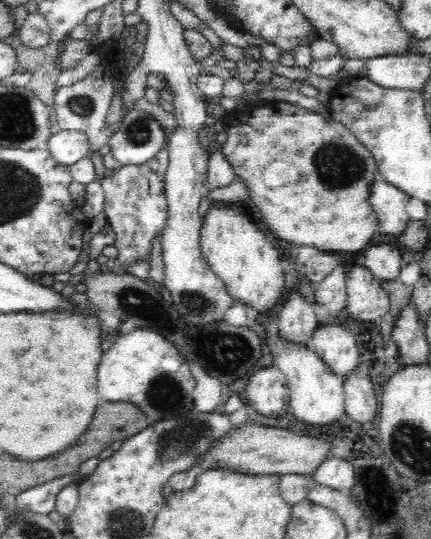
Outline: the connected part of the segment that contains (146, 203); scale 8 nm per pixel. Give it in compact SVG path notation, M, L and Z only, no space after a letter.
M166 146L160 149L148 162L140 165L126 165L114 169L112 176L101 180L104 191L102 210L106 222L114 232L112 245L118 249L118 256L110 261L113 270L126 270L136 262L149 264L152 242L160 238L168 218L168 203L164 190L164 179L169 165Z

